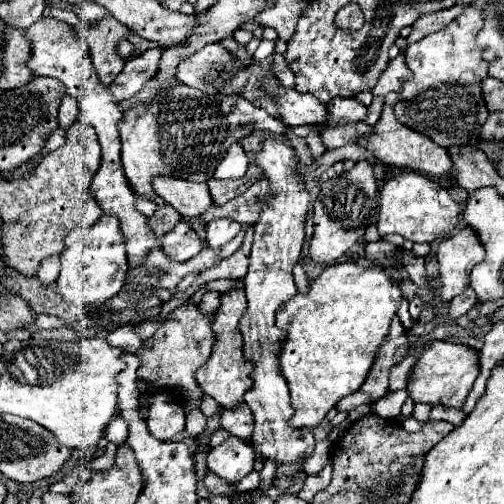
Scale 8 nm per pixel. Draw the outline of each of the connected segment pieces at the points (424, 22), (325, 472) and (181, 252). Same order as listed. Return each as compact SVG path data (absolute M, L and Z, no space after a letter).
M455 5L453 9L443 9L441 13L429 13L429 15L425 15L425 17L419 17L419 19L411 25L413 31L411 31L411 35L407 37L407 45L423 39L425 35L429 35L429 33L433 33L433 31L437 31L437 29L441 29L441 27L445 27L445 25L447 25L451 19L455 19L461 11L463 11L463 7L461 7L461 5Z
M329 459L327 465L325 465L319 473L315 473L315 475L307 475L307 477L305 477L305 483L303 483L301 491L299 491L299 497L305 499L305 501L311 501L313 495L315 495L317 491L321 491L321 489L325 489L325 485L329 485L331 471L333 471L333 461Z
M181 221L175 225L173 231L169 231L163 237L163 251L167 257L171 257L173 261L189 261L191 257L195 257L201 249L205 247L203 239L189 227L189 223Z

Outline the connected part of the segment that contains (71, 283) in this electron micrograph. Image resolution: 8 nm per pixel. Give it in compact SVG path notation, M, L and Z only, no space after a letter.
M103 215L87 233L85 239L73 243L69 249L61 253L61 271L57 279L57 291L63 301L77 307L87 305L103 305L111 297L115 297L125 285L129 265L125 255L125 245L119 229L119 221L115 217Z

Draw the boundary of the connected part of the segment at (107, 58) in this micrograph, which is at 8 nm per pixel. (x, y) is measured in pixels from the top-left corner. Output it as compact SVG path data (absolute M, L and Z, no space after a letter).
M109 17L97 25L89 25L89 29L75 29L79 39L89 47L93 57L93 67L105 87L113 83L113 79L123 69L123 59L117 55L117 43L127 39L131 29L117 23L117 19Z

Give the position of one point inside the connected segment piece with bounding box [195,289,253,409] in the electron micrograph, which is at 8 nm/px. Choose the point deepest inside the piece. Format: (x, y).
(226, 377)

